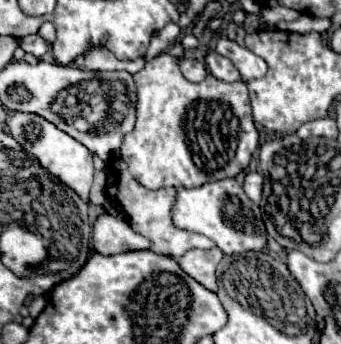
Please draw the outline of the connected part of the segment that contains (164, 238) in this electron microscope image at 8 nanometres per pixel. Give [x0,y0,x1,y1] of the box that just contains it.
[106,158,216,260]

